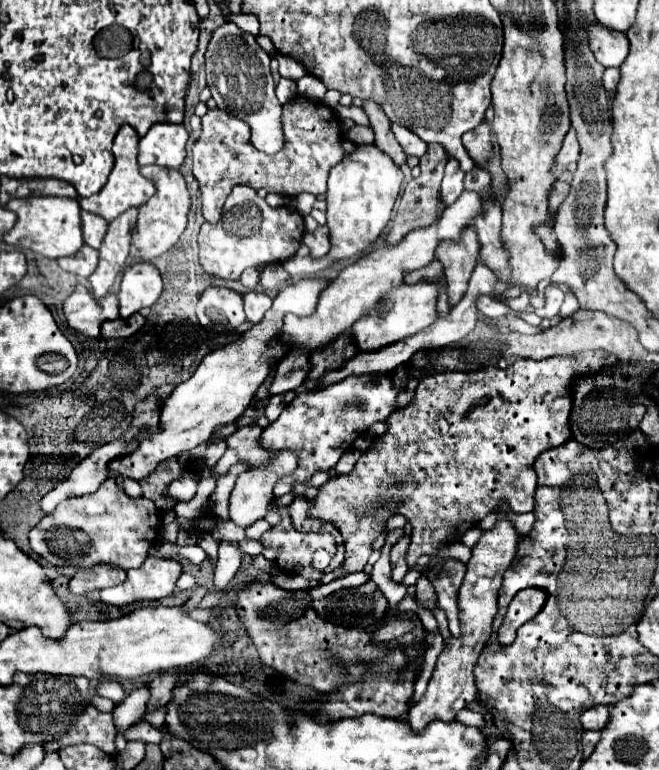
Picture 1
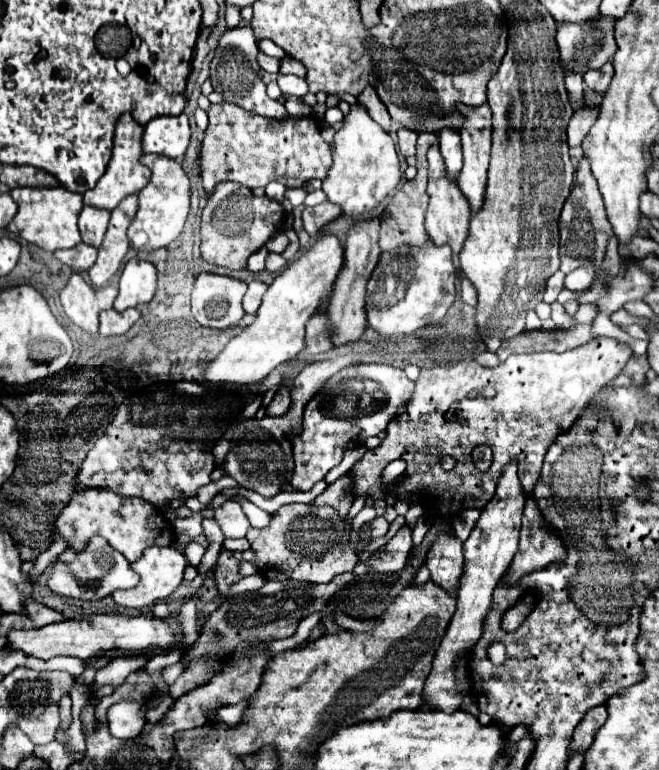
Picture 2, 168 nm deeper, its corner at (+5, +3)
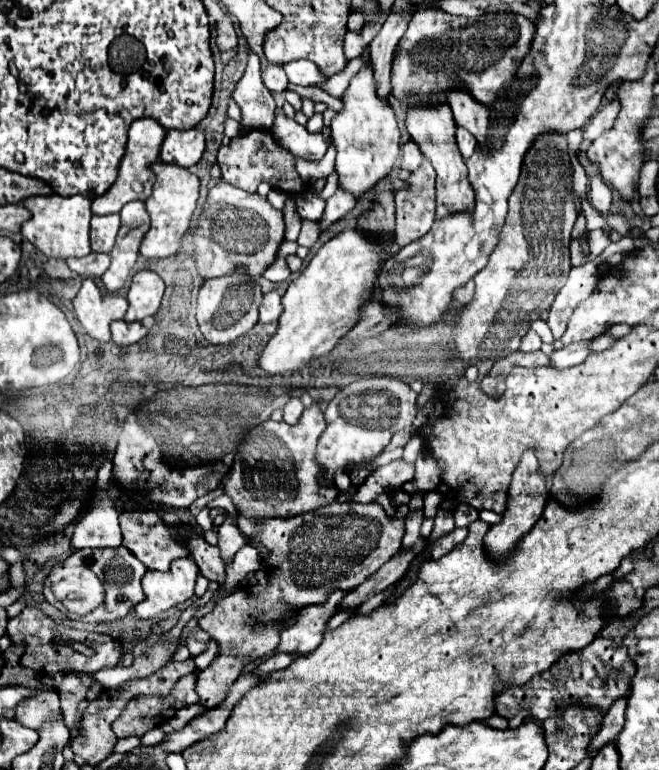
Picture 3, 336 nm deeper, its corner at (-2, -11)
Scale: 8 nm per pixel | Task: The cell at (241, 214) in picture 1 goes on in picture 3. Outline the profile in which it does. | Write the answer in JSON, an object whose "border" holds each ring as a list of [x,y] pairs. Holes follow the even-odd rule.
{"border":[[[229,183],[211,187],[203,215],[195,229],[195,259],[201,277],[223,277],[235,271],[257,279],[275,261],[277,249],[283,241],[285,223],[283,213],[273,209],[267,199],[257,193],[245,193]]]}

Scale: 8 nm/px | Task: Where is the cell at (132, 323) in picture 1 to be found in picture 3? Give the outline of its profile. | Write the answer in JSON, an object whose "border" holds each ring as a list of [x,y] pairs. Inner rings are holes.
{"border":[[[115,321],[111,323],[111,335],[113,335],[113,343],[117,345],[133,345],[147,335],[147,329],[137,321],[135,323]]]}

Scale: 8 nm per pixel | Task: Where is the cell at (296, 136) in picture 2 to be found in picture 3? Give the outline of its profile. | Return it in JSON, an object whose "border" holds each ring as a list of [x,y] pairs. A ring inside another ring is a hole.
{"border":[[[249,129],[243,135],[231,139],[229,145],[221,145],[217,153],[217,163],[221,167],[221,181],[239,187],[247,193],[255,193],[259,183],[269,183],[273,189],[279,189],[289,195],[301,195],[307,191],[307,183],[299,177],[295,169],[295,157],[291,151],[281,147],[269,131]]]}

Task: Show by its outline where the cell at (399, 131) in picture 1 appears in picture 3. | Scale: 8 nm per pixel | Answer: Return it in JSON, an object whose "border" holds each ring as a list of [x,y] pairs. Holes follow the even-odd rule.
{"border":[[[407,141],[407,143],[403,145],[403,151],[401,151],[399,167],[401,167],[401,169],[407,169],[407,171],[413,173],[413,171],[419,167],[421,161],[423,161],[423,153],[421,153],[419,145],[413,143],[413,141]]]}

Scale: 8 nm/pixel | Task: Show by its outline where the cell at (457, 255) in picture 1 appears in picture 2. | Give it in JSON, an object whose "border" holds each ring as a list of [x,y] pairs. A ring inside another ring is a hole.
{"border":[[[430,147],[428,149],[428,165],[430,165],[430,169],[428,169],[428,195],[430,195],[430,205],[428,205],[428,211],[426,211],[426,231],[428,231],[428,235],[432,237],[432,241],[436,243],[436,245],[450,245],[452,247],[452,251],[456,253],[456,257],[458,257],[458,253],[460,253],[460,249],[464,247],[464,241],[466,241],[466,237],[468,237],[468,223],[470,223],[470,205],[468,205],[468,199],[462,195],[462,191],[458,189],[458,183],[456,181],[448,181],[448,173],[444,173],[444,157],[440,157],[440,149],[438,147]]]}

